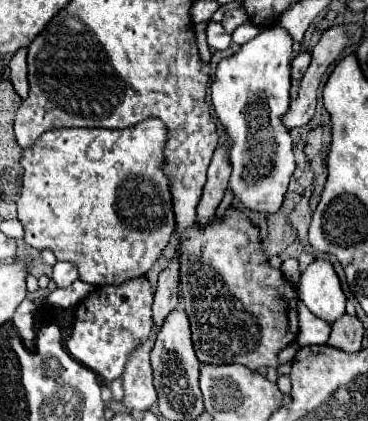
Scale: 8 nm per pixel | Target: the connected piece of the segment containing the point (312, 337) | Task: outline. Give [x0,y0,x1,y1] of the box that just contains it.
[297,301,330,346]

